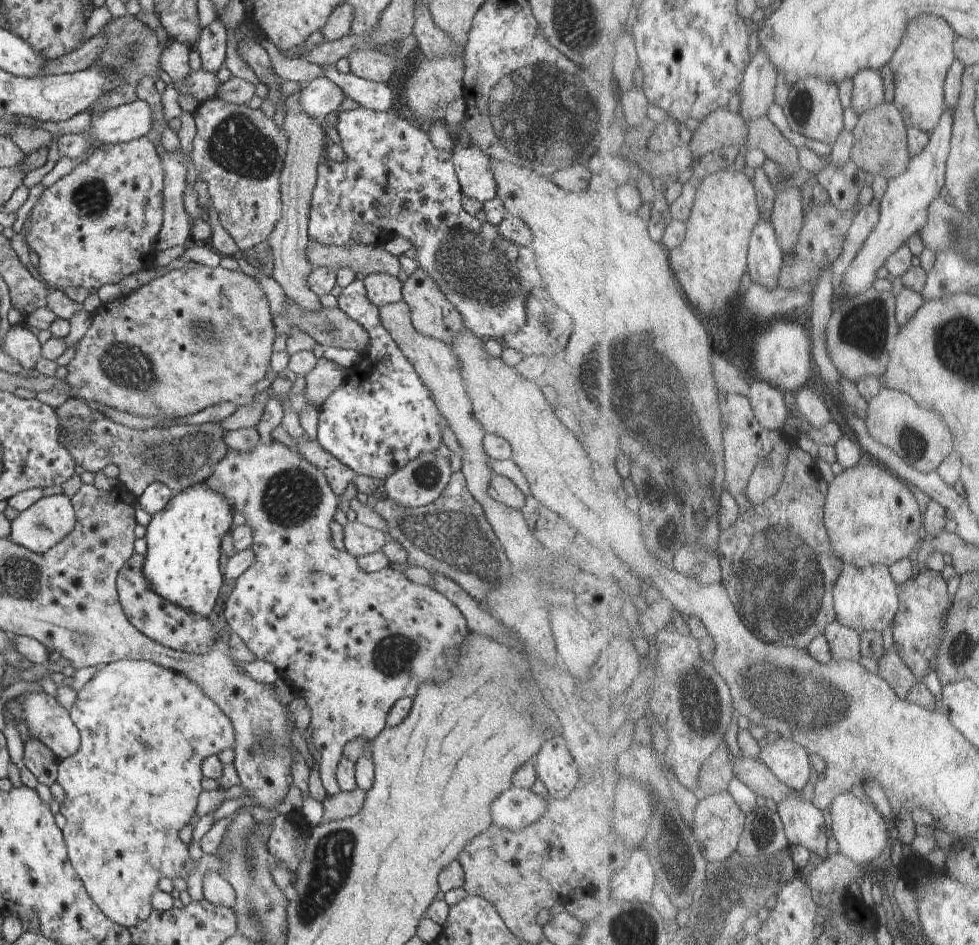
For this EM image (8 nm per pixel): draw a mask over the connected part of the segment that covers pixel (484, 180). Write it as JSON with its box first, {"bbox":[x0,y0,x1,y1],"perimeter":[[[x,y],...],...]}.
{"bbox":[452,142,497,203],"perimeter":[[[458,142],[452,153],[455,171],[464,194],[481,203],[497,196],[497,184],[491,169],[492,156],[487,155],[476,144]]]}

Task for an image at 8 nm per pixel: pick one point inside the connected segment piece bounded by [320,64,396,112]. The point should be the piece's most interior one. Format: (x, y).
(376, 96)

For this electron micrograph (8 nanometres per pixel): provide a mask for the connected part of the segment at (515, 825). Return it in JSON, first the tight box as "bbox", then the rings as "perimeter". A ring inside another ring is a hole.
{"bbox":[491,788,546,831],"perimeter":[[[509,788],[491,804],[492,823],[513,831],[531,830],[546,806],[546,798],[531,789]]]}

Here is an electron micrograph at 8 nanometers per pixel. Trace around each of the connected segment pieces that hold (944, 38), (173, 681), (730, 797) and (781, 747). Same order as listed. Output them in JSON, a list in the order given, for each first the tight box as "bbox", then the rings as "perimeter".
[{"bbox":[890,14,959,133],"perimeter":[[[923,14],[922,18],[918,16],[914,20],[914,26],[910,26],[910,34],[906,34],[904,40],[906,44],[900,47],[890,64],[897,78],[894,102],[905,113],[910,128],[920,127],[933,133],[940,126],[943,116],[947,113],[947,80],[954,63],[959,59],[959,39],[959,32],[949,20],[934,14]]]},{"bbox":[57,659,235,928],"perimeter":[[[122,659],[119,661],[114,661],[111,663],[106,663],[102,667],[98,668],[98,670],[94,673],[94,676],[88,680],[88,682],[84,683],[84,686],[77,692],[77,699],[75,704],[72,706],[71,710],[69,710],[69,715],[71,716],[72,722],[78,728],[80,736],[81,736],[81,745],[80,748],[67,759],[59,760],[58,768],[57,768],[57,780],[62,790],[64,791],[64,798],[60,804],[60,810],[66,817],[66,824],[63,827],[63,837],[67,846],[67,855],[69,856],[70,862],[73,864],[77,875],[82,879],[84,883],[84,888],[86,888],[87,893],[90,895],[90,898],[96,903],[96,906],[112,921],[120,926],[130,928],[136,926],[138,923],[141,923],[143,920],[146,920],[150,916],[150,913],[154,910],[153,904],[151,901],[152,893],[154,889],[158,887],[158,881],[160,878],[168,877],[168,878],[178,878],[182,877],[187,880],[189,874],[196,868],[196,862],[192,861],[192,858],[188,854],[189,845],[180,841],[178,837],[178,832],[183,826],[186,826],[192,820],[192,816],[195,814],[195,808],[198,802],[198,796],[202,794],[202,786],[200,785],[200,780],[202,780],[203,770],[202,763],[205,761],[205,758],[208,758],[212,755],[217,755],[219,752],[226,750],[228,748],[235,747],[235,730],[233,729],[232,721],[214,704],[214,701],[204,694],[204,691],[201,689],[201,686],[198,686],[195,682],[188,680],[183,674],[176,673],[167,668],[162,668],[157,664],[154,664],[150,661],[145,660],[136,660],[136,659]]]},{"bbox":[694,790,749,862],"perimeter":[[[728,790],[701,799],[696,806],[694,829],[696,837],[701,842],[706,858],[710,862],[725,861],[730,858],[736,850],[739,850],[743,834],[747,829],[749,816],[740,806],[738,799]]]},{"bbox":[762,737,814,790],"perimeter":[[[782,737],[764,749],[762,759],[790,786],[804,790],[814,776],[814,758],[797,740]]]}]

